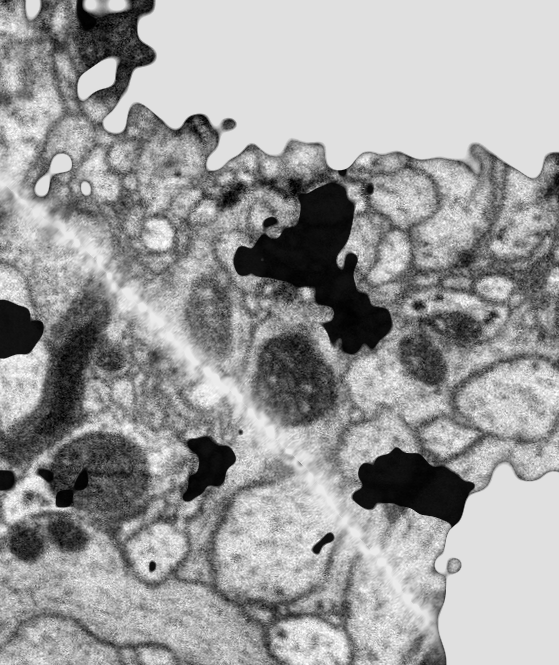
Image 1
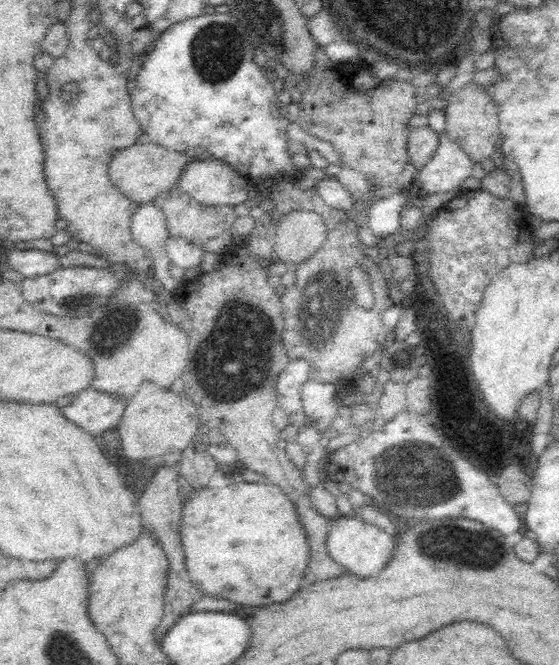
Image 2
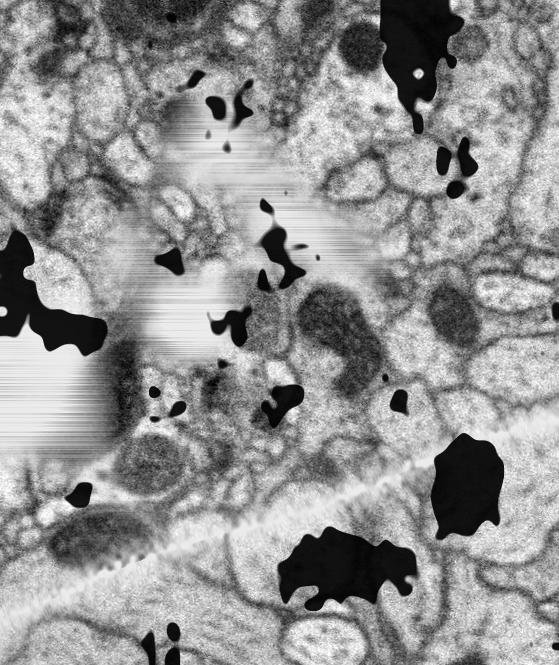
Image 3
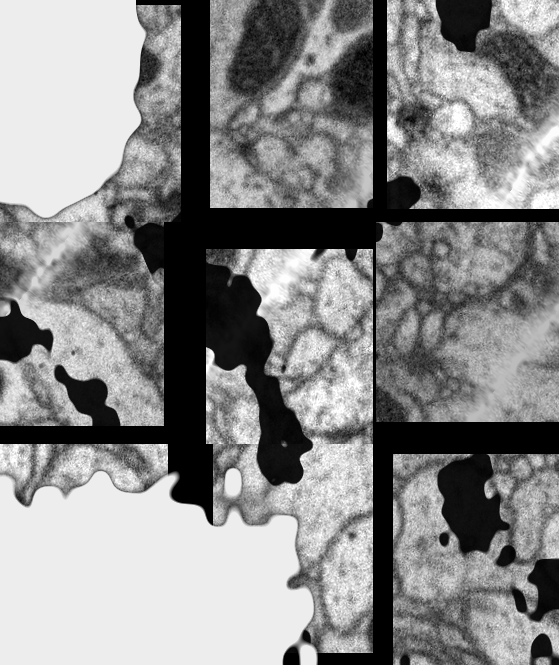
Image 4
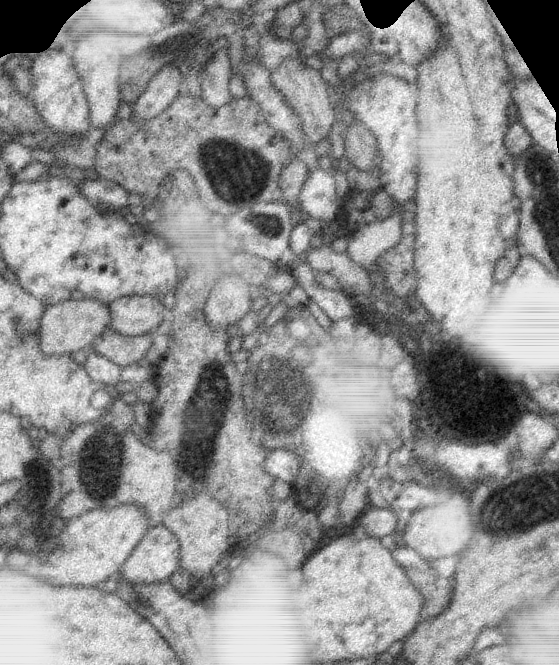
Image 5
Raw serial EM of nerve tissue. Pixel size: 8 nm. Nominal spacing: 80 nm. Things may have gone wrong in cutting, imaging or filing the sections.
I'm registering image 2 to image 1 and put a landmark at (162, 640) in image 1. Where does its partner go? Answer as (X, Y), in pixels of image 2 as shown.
(346, 642)

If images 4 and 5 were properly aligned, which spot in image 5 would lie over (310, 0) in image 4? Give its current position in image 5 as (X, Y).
(468, 499)

